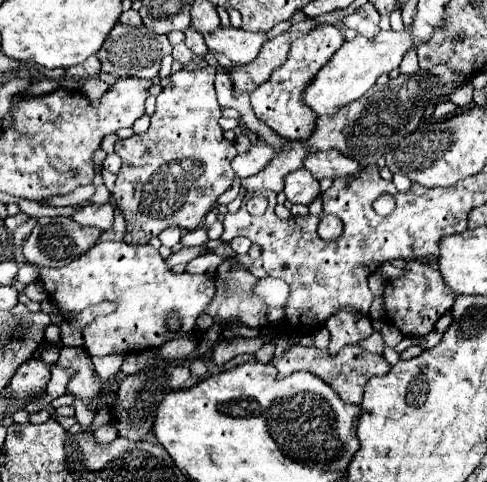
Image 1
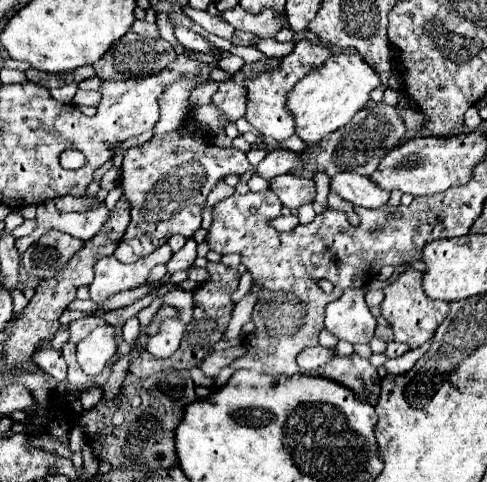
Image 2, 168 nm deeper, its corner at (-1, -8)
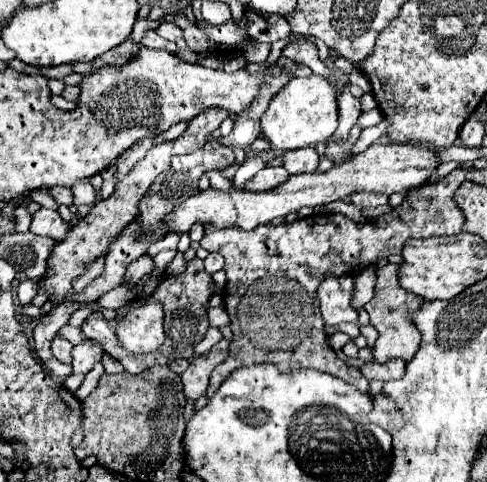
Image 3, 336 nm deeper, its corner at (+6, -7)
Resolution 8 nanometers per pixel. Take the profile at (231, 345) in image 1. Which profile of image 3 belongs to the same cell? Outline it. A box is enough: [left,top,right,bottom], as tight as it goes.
[181,339,229,399]

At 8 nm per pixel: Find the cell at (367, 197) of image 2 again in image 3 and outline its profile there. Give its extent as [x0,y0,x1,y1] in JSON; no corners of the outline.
[351,193,389,207]

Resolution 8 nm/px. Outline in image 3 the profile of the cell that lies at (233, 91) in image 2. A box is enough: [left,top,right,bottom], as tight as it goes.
[39,107,229,303]

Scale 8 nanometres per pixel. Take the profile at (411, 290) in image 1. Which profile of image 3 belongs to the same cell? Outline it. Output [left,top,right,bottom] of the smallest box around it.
[365,263,423,363]

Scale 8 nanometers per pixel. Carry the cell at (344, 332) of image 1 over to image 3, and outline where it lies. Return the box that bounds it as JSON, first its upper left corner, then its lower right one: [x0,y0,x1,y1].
[317,275,359,325]

